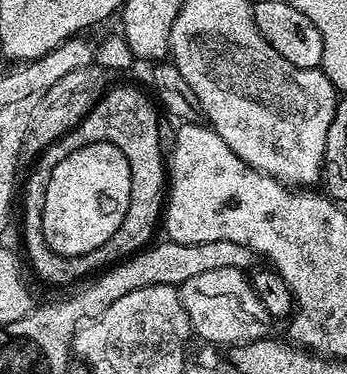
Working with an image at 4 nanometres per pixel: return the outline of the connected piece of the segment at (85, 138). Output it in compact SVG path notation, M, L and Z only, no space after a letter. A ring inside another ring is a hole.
M114 84L105 90L102 97L94 103L93 109L69 133L55 139L53 143L40 152L35 164L29 169L31 170L29 178L26 181L24 178L25 210L22 211L21 223L19 222L20 228L23 230L23 249L25 245L25 253L29 256L29 261L33 264L38 279L46 281L49 285L65 285L68 281L75 280L76 277L86 276L85 278L88 278L94 271L104 271L110 265L124 261L125 258L132 257L140 249L146 248L154 240L153 232L156 229L158 232L159 222L162 220L163 210L167 204L167 165L163 160L163 153L161 157L161 125L157 122L158 106L151 100L148 92L146 92L147 94L140 93L139 90L132 89L129 85L116 85ZM96 141L111 143L115 147L119 147L123 151L123 155L127 155L127 163L131 167L131 199L127 203L127 215L123 215L123 223L119 227L119 231L115 231L113 238L103 247L85 253L82 257L61 257L58 253L53 252L53 248L47 243L47 239L43 235L43 199L47 195L48 179L45 175L45 161L49 161L49 157L53 157L53 161L62 161L67 159L67 155L71 155L71 151Z

